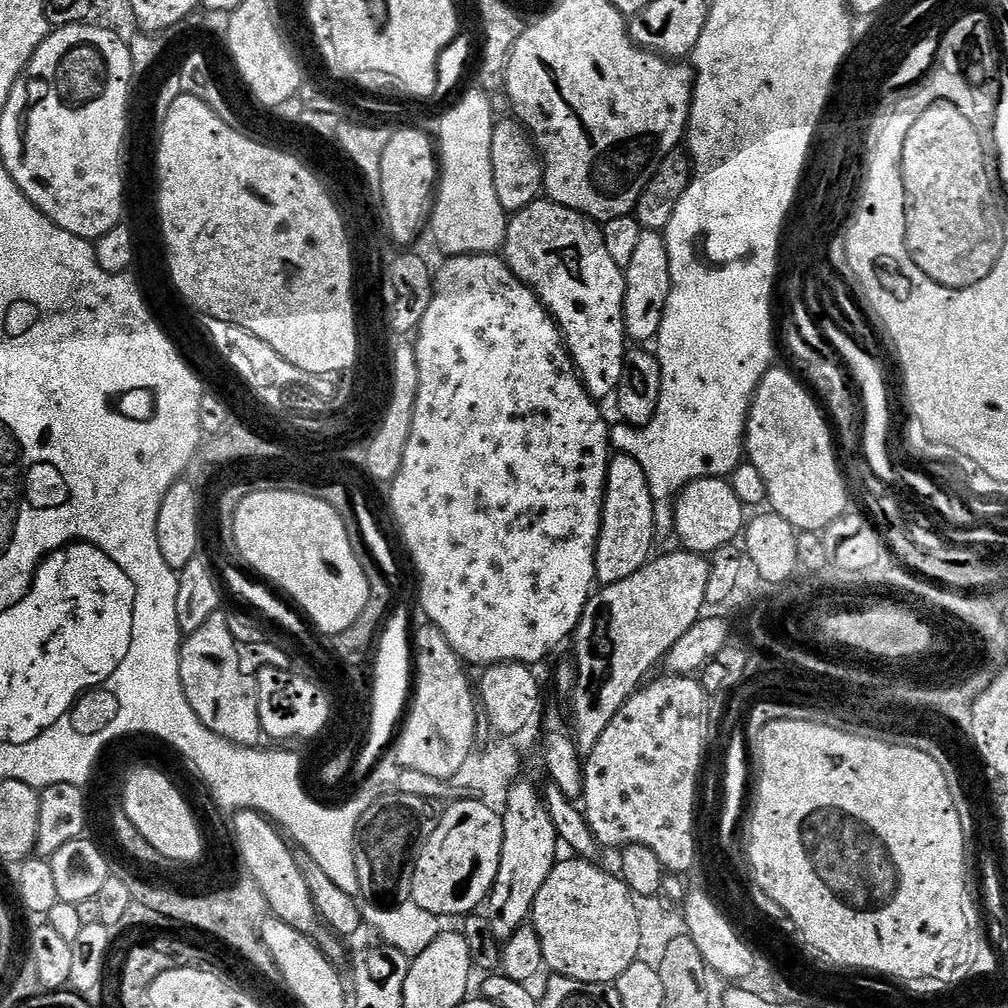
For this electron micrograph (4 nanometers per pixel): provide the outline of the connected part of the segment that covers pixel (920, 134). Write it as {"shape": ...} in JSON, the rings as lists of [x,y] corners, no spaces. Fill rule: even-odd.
{"shape":[[[937,99],[929,108],[924,110],[924,113],[918,118],[918,122],[914,122],[914,127],[910,129],[910,134],[906,134],[906,146],[902,146],[902,162],[900,163],[900,169],[904,175],[904,189],[908,199],[908,217],[906,218],[904,243],[908,245],[910,258],[918,266],[918,270],[922,270],[922,274],[928,276],[928,279],[938,282],[947,288],[965,288],[966,286],[974,286],[978,282],[982,282],[982,278],[986,278],[990,274],[990,270],[994,270],[994,266],[1002,254],[1006,235],[1004,235],[1004,224],[1000,221],[1000,212],[996,209],[996,196],[992,193],[992,180],[988,177],[987,166],[984,165],[987,164],[986,157],[982,154],[980,134],[976,130],[973,117],[971,115],[967,116],[964,113],[967,111],[959,103],[951,103],[947,104],[946,101]]]}

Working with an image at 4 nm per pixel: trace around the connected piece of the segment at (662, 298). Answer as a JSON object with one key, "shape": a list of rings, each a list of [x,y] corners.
{"shape":[[[641,231],[630,266],[624,269],[624,335],[629,341],[636,340],[632,342],[640,346],[655,341],[671,293],[670,254],[664,237],[659,232]]]}

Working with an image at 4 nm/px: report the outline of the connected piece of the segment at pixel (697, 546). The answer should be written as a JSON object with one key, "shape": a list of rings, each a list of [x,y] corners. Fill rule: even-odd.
{"shape":[[[707,476],[687,484],[674,501],[674,511],[674,536],[690,552],[714,553],[719,547],[733,543],[746,527],[746,505],[734,494],[731,483],[718,476]]]}

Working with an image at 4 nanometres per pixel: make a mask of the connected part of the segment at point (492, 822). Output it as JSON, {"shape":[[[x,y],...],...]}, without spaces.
{"shape":[[[457,799],[452,803],[456,804],[439,813],[434,834],[430,834],[418,854],[410,900],[422,910],[430,910],[430,914],[441,918],[464,918],[487,901],[488,891],[498,874],[504,817],[477,800]]]}

